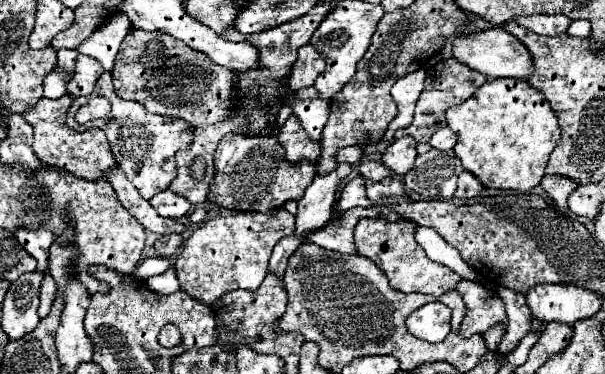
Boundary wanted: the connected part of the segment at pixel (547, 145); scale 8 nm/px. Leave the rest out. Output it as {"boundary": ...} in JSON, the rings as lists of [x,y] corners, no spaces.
{"boundary":[[[500,77],[486,81],[474,91],[470,99],[456,107],[450,107],[446,111],[446,120],[448,127],[458,137],[454,153],[462,161],[464,169],[474,173],[486,187],[492,189],[518,189],[522,193],[528,193],[542,181],[548,157],[560,141],[560,125],[556,121],[556,115],[552,113],[550,103],[526,79]]]}

